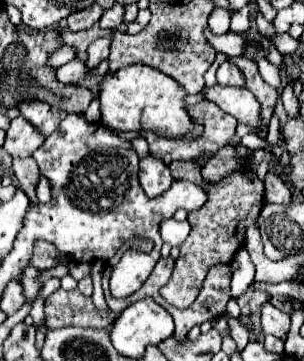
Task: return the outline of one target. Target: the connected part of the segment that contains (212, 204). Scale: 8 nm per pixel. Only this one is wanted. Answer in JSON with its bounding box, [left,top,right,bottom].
[161,145,285,309]

